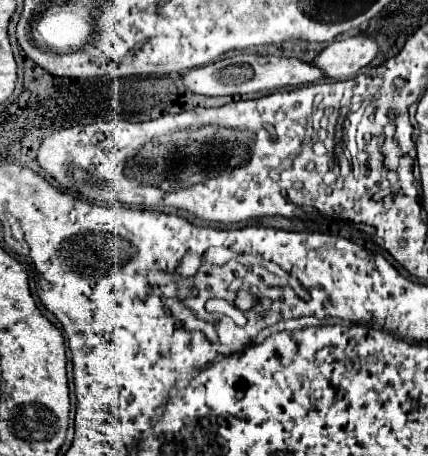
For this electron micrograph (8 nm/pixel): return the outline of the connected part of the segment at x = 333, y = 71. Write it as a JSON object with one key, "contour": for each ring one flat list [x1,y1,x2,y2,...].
{"contour":[[353,36,331,42,315,60,315,66,325,68,329,78,347,80,365,68,379,54,379,44,369,36]]}

